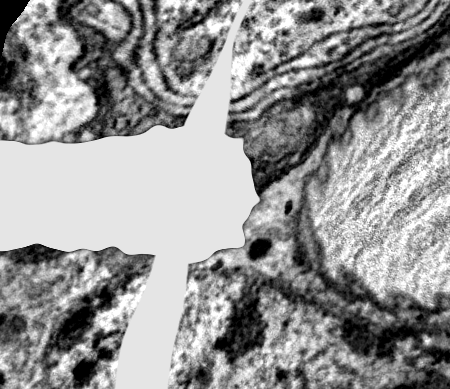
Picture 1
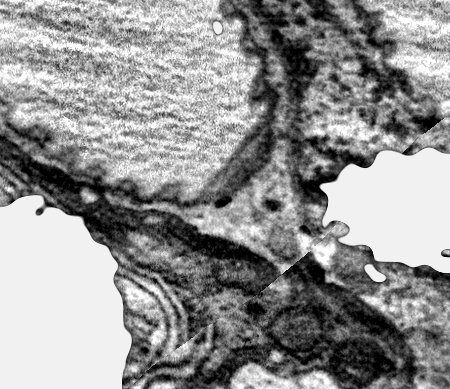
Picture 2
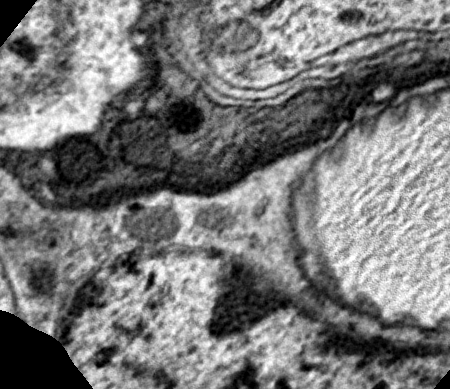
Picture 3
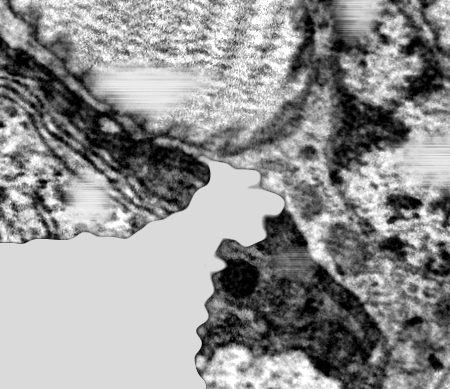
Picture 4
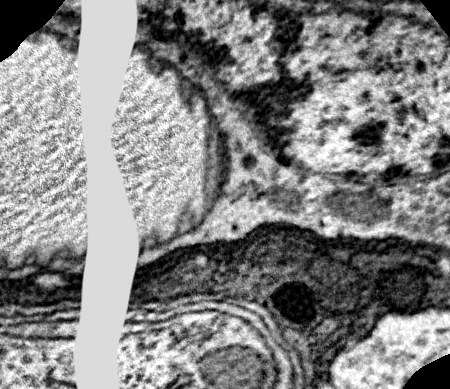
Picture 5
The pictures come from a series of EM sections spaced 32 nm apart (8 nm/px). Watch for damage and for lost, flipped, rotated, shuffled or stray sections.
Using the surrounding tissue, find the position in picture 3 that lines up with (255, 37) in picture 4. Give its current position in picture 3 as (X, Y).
(378, 262)

